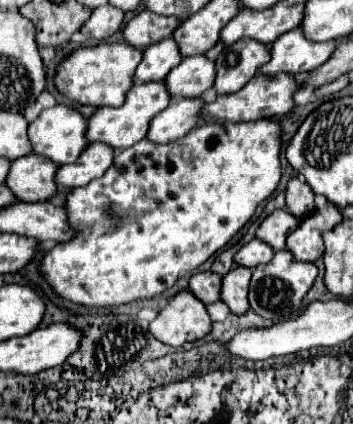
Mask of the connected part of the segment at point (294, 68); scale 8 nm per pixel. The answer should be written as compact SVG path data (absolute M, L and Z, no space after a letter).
M295 28L295 30L289 30L285 32L283 36L279 36L273 44L271 44L271 60L259 68L261 74L265 76L273 76L273 74L281 74L281 72L287 72L287 74L305 74L317 66L321 66L333 52L335 48L335 42L309 42L303 34L301 34L301 28Z

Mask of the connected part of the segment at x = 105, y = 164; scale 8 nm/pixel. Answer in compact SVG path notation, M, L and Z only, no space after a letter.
M101 142L89 144L77 162L63 164L57 168L55 182L57 186L65 188L77 188L77 186L87 186L93 178L103 176L103 172L109 168L113 162L113 148Z

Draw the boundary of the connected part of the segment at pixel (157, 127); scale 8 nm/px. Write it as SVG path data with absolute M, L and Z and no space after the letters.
M183 98L177 104L167 106L151 120L145 138L155 144L169 144L185 136L191 128L199 126L203 104L201 98Z

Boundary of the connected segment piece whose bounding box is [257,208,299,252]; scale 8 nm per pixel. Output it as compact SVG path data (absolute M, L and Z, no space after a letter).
M279 208L273 210L257 228L257 238L267 242L275 252L285 248L285 238L289 232L293 232L299 226L299 220L289 214L289 210Z

